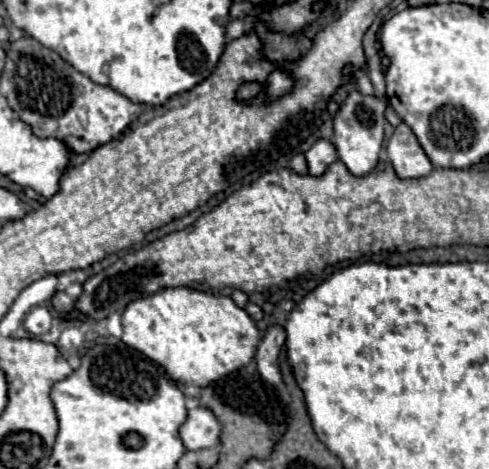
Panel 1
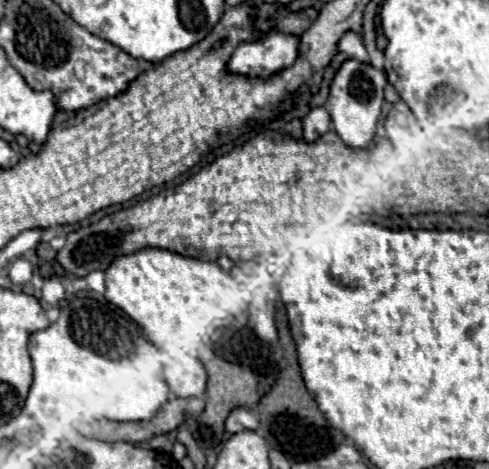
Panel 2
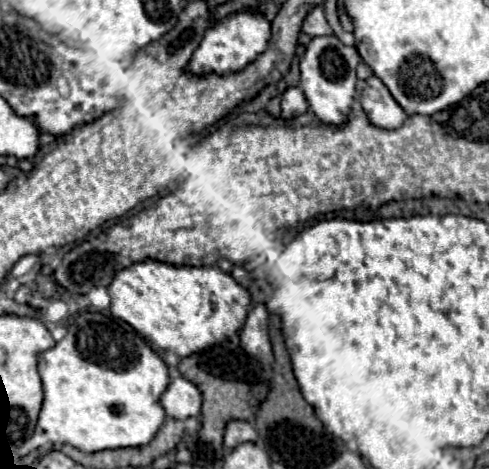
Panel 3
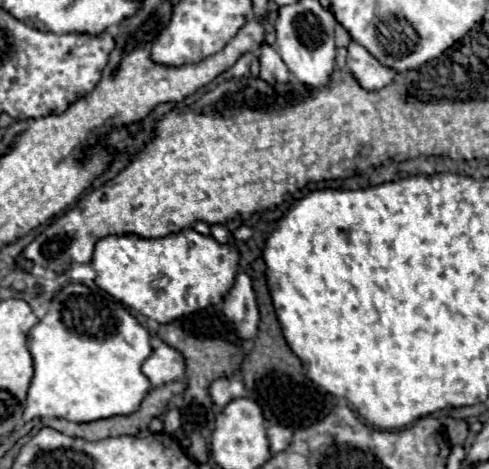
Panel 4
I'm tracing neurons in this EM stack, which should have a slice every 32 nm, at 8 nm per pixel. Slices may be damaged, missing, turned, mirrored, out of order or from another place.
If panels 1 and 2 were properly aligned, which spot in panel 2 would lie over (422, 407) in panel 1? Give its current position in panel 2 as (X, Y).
(414, 371)

